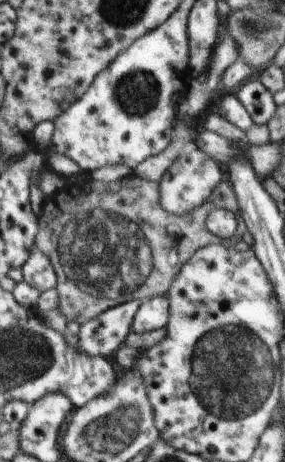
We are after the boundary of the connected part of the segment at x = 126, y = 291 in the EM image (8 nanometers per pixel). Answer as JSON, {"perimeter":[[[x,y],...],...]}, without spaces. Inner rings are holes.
{"perimeter":[[[134,172],[112,184],[92,178],[78,183],[67,181],[66,186],[45,199],[42,208],[35,249],[46,254],[54,267],[57,276],[54,289],[59,296],[57,309],[68,322],[77,322],[80,326],[122,303],[135,299],[144,303],[147,299],[165,296],[181,265],[198,249],[212,243],[234,247],[247,230],[236,193],[226,179],[213,188],[203,205],[182,216],[166,213],[159,205],[158,183],[140,178]],[[215,208],[230,210],[237,218],[236,232],[229,239],[221,239],[206,228],[207,216]]]}

